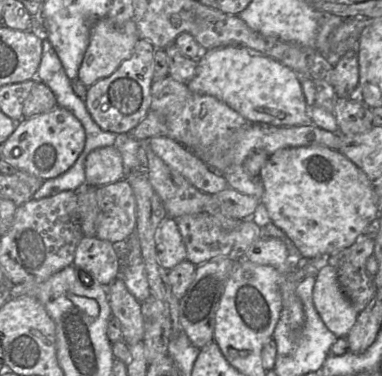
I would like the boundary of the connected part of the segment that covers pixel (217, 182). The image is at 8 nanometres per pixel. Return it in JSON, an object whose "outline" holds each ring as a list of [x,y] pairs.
{"outline":[[[167,136],[149,139],[149,145],[166,165],[180,173],[199,191],[216,195],[229,187],[227,181],[210,169],[190,150]]]}

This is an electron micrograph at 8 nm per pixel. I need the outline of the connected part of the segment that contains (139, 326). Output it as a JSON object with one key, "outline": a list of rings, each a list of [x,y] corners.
{"outline":[[[120,276],[106,289],[112,317],[121,325],[123,341],[128,345],[142,342],[144,327],[140,303],[127,290]]]}

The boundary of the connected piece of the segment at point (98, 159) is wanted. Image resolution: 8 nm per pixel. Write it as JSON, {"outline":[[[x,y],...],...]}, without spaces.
{"outline":[[[112,145],[91,151],[85,160],[85,177],[90,186],[103,186],[124,179],[119,150]]]}

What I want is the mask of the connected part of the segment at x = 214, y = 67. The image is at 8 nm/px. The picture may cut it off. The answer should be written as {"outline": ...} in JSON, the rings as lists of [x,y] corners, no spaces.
{"outline":[[[242,46],[202,51],[197,61],[195,76],[187,84],[191,92],[215,97],[252,124],[275,127],[311,124],[300,76],[280,62]]]}

